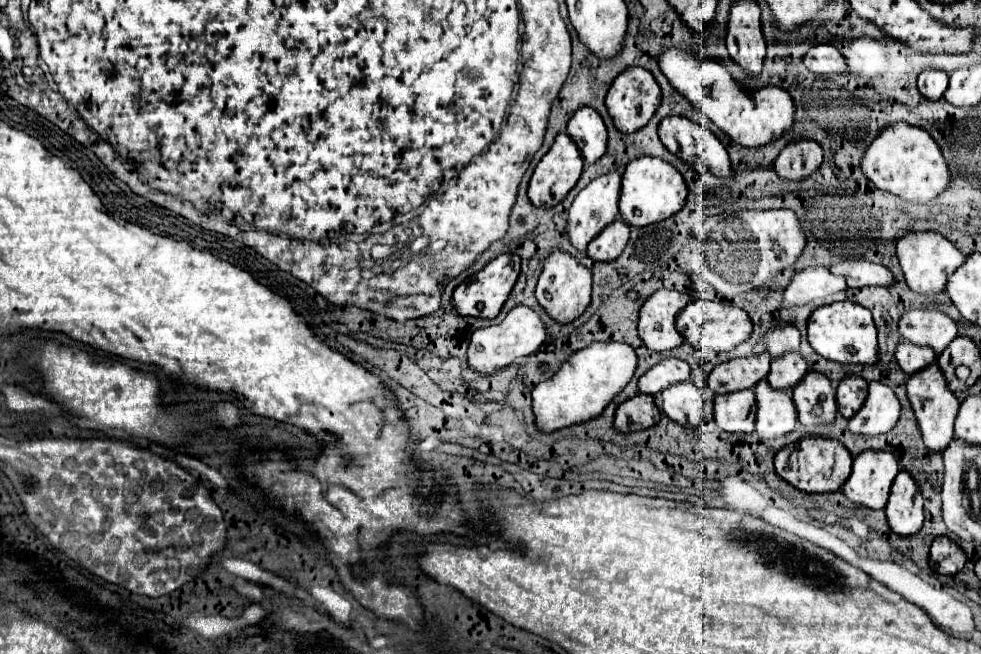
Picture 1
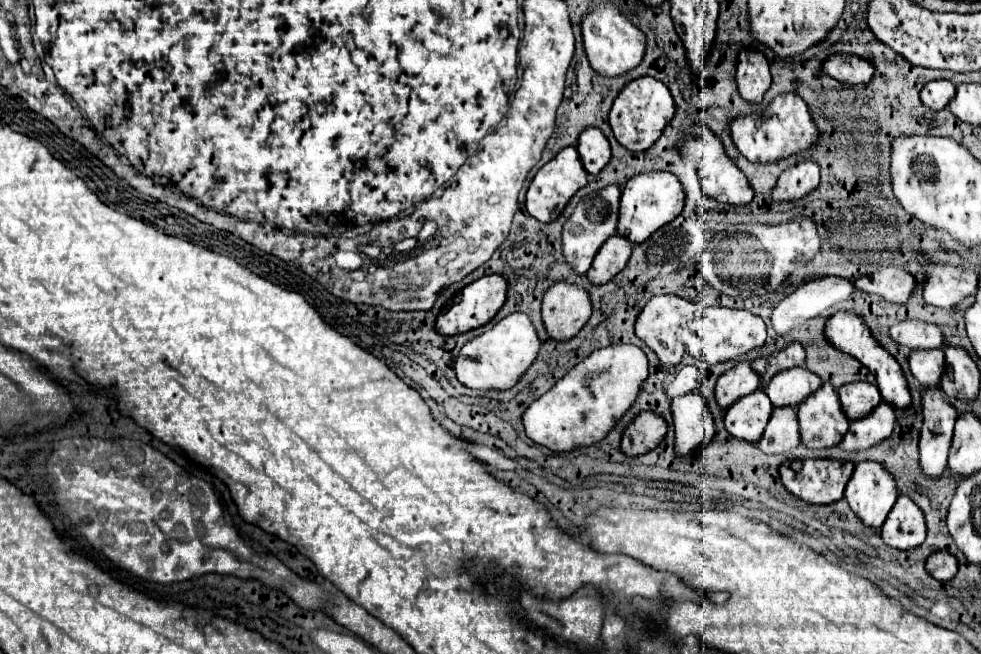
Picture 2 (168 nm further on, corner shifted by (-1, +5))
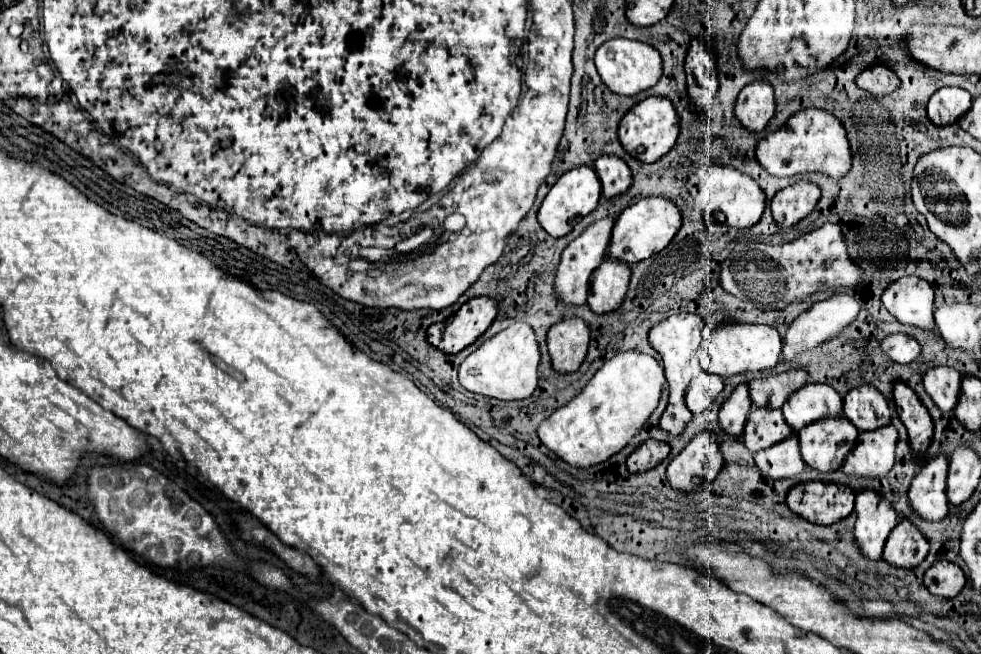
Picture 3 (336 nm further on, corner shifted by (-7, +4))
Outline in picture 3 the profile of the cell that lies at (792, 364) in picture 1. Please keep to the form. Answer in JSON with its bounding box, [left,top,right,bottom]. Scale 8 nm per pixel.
[782,383,842,431]

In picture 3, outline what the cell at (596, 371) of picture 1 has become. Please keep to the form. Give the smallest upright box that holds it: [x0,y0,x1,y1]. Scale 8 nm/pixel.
[538,351,664,467]

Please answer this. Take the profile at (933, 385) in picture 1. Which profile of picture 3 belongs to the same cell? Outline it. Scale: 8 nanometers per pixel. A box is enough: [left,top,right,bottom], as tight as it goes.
[910,453,948,521]

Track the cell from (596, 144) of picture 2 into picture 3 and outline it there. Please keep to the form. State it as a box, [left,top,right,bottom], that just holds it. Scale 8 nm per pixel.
[594,155,632,199]

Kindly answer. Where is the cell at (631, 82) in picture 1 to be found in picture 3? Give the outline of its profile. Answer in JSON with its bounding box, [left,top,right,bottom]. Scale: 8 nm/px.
[618,95,680,163]

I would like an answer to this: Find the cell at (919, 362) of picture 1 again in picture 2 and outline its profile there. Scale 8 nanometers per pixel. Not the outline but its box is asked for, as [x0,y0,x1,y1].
[910,350,944,388]

